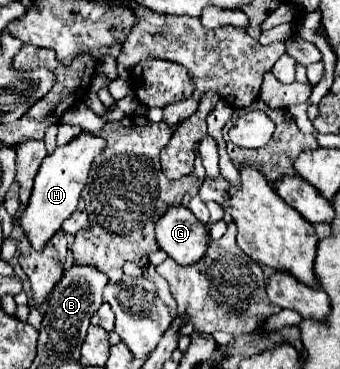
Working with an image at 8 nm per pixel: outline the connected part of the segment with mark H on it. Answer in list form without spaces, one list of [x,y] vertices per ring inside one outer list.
[[[81,130],[71,142],[67,142],[65,146],[57,146],[55,152],[43,160],[39,174],[35,178],[29,206],[21,214],[21,220],[19,220],[21,228],[25,230],[27,238],[31,240],[31,244],[37,250],[41,250],[43,244],[61,228],[63,220],[77,210],[77,202],[79,202],[79,196],[83,192],[83,186],[87,184],[91,164],[103,152],[105,146],[107,146],[105,138],[95,136],[87,130]]]

